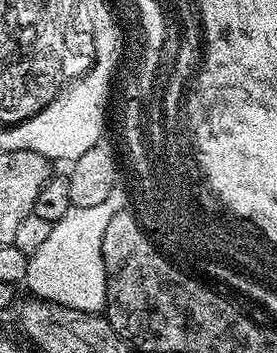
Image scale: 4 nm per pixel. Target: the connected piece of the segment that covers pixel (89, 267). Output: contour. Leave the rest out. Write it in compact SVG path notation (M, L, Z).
M113 190L105 202L98 206L72 207L61 218L52 223L49 238L37 249L27 262L26 287L31 287L30 295L51 304L60 304L73 310L102 313L107 307L107 271L101 252L102 239L109 222L121 212L119 204L123 194Z

